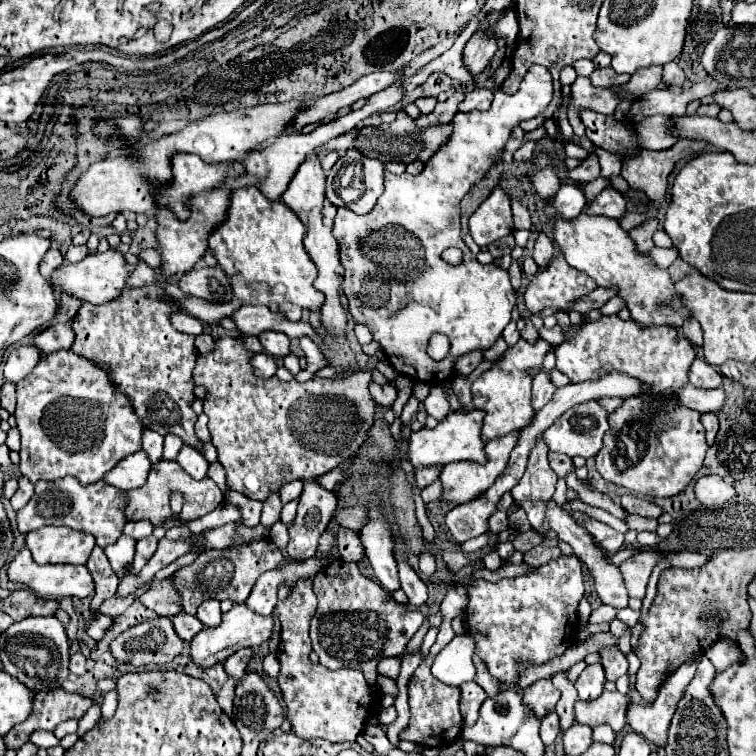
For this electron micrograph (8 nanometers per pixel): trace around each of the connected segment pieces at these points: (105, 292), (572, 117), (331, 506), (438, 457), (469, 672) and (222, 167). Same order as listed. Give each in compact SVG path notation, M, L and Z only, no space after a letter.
M110 248L104 254L100 254L100 252L88 254L84 260L80 260L76 264L58 266L58 272L54 272L54 276L50 276L48 280L50 280L50 286L58 286L68 296L80 298L90 304L104 304L104 302L110 302L116 296L120 296L122 288L126 286L128 274L130 274L130 270L128 270L124 256L118 250Z
M576 78L572 84L572 100L568 106L568 122L574 128L576 136L584 136L584 124L580 120L582 110L592 110L600 114L612 114L620 100L614 100L614 94L608 88L598 88L590 84L590 78Z
M306 482L296 510L296 518L288 526L290 542L286 550L292 560L302 562L314 556L318 538L328 528L334 510L336 510L334 492L324 490L316 482Z
M474 408L474 410L456 410L450 412L442 422L438 422L436 428L428 430L416 430L410 436L408 442L408 460L418 466L444 466L450 462L460 462L460 460L474 460L478 464L486 462L486 452L484 452L484 440L482 440L482 420L484 412Z
M470 634L454 636L448 646L444 646L432 664L432 676L444 684L460 686L462 682L474 680L474 638Z
M176 154L172 160L172 172L174 184L170 188L162 188L158 198L166 198L168 208L180 220L186 220L188 208L182 202L188 196L220 186L228 176L244 174L244 168L240 164L206 164L198 156Z

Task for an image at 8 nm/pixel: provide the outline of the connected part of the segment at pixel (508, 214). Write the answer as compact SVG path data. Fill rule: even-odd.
M496 186L490 196L480 204L480 208L470 216L470 234L478 246L488 246L490 242L512 232L514 224L510 198L500 186Z

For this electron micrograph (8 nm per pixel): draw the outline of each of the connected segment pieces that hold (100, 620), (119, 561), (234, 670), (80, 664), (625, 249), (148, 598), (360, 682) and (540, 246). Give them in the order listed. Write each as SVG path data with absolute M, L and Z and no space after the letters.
M94 616L92 618L92 622L88 624L88 628L86 628L86 634L92 638L92 640L100 640L102 636L104 636L104 632L112 626L112 618L110 616Z
M122 536L116 544L108 546L104 552L114 568L114 572L118 576L124 576L126 570L128 570L128 564L130 560L134 558L134 548L136 548L136 540L132 536Z
M242 648L242 650L234 652L234 656L226 658L222 666L234 680L240 680L246 674L246 666L248 666L250 658L252 658L252 650L250 648Z
M74 652L70 656L70 672L72 674L86 674L86 658L82 656L82 652Z
M584 212L576 220L556 218L554 240L570 266L594 278L598 286L618 288L618 296L626 302L630 318L636 324L682 328L682 324L692 318L692 312L682 304L682 296L674 290L668 270L656 266L650 256L640 254L634 240L616 220L606 216L588 216Z
M170 578L162 580L162 586L154 584L154 586L152 586L146 594L142 594L138 600L140 600L146 608L154 610L158 616L168 616L168 618L172 618L172 616L176 616L176 614L182 612L182 608L180 608L180 596L178 596L178 592L176 592L176 588L174 588L174 584L172 584Z
M298 580L298 584L292 588L292 592L284 598L278 600L276 612L282 624L280 630L280 646L278 646L278 662L280 662L280 688L282 696L288 708L288 720L292 724L292 732L302 738L302 740L314 740L314 738L326 738L330 742L356 742L358 734L366 726L370 712L360 712L360 710L374 710L376 706L376 694L374 688L370 688L358 670L328 670L324 666L312 664L308 660L308 654L312 652L312 644L308 638L308 628L310 620L316 612L316 596L312 592L312 580Z
M540 234L540 236L536 238L532 258L536 260L536 264L538 264L540 268L546 268L546 266L550 264L550 260L554 258L554 246L552 246L552 240L550 240L546 234Z

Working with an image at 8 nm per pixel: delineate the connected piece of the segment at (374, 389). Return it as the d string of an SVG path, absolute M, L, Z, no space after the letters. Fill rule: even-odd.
M368 384L370 388L370 394L372 394L372 400L380 406L392 406L392 402L396 400L396 388L394 384Z

